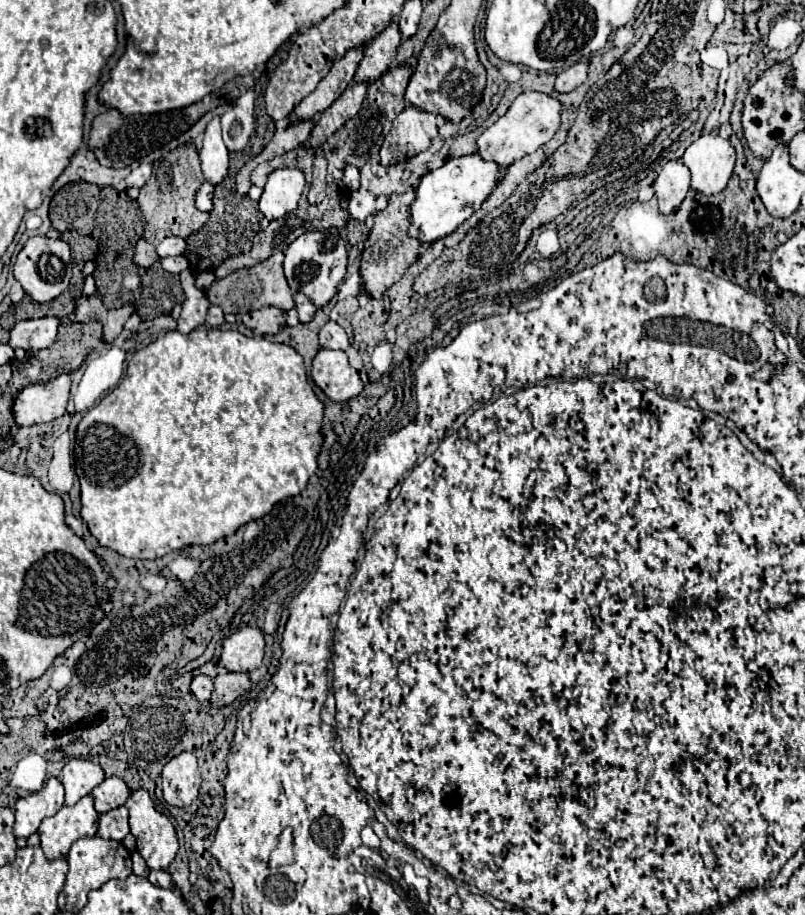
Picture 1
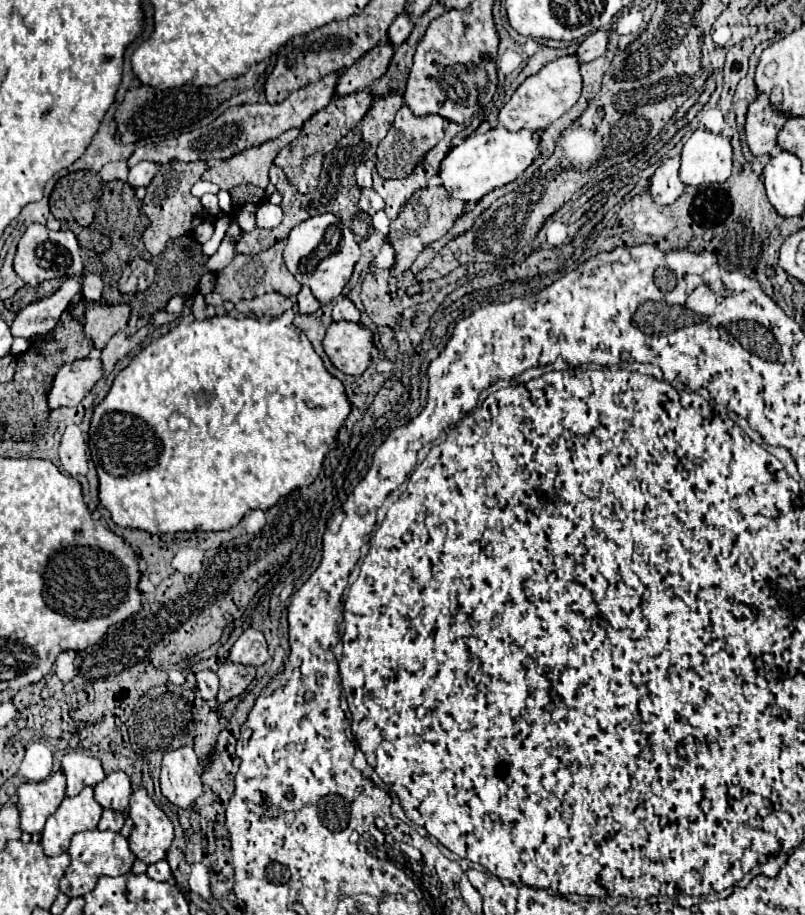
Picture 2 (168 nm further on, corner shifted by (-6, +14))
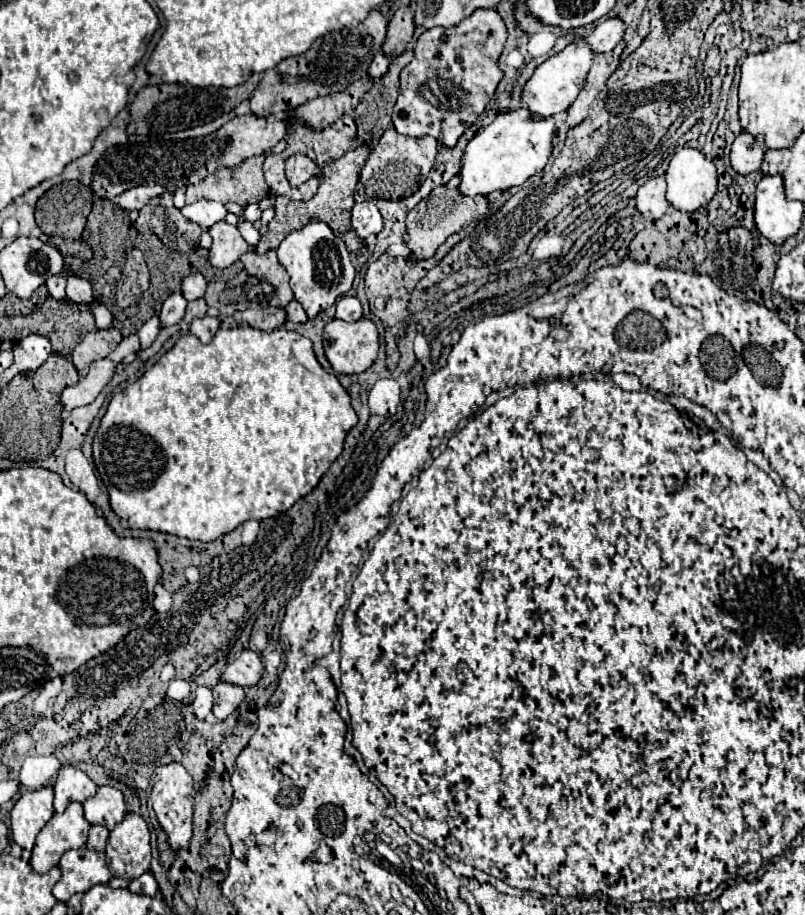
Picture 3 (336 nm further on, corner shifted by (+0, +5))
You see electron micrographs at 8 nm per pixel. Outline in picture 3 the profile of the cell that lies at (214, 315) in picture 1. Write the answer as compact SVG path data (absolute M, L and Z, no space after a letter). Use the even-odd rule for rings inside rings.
M194 300L194 302L190 302L190 304L188 304L184 320L186 320L186 322L190 322L192 318L202 318L202 316L206 316L206 312L208 312L206 302L204 302L204 300Z

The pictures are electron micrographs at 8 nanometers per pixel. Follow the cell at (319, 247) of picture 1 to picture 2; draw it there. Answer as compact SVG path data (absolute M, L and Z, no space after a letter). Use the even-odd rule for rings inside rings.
M332 213L314 215L308 221L302 221L290 231L284 247L284 263L288 271L296 277L300 285L310 287L310 291L322 305L330 303L342 293L352 277L358 259L360 247L356 243L356 235L342 223L342 219Z

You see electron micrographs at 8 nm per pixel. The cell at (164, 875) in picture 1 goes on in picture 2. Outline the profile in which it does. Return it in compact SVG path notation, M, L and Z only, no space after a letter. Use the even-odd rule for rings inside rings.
M156 861L156 863L148 865L146 875L154 881L170 881L172 879L172 871L168 867L168 861Z

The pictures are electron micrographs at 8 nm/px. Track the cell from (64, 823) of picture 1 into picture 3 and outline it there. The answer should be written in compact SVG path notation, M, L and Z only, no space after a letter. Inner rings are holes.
M80 802L68 804L62 814L54 814L50 822L40 830L36 846L32 850L30 864L36 872L46 874L60 862L60 856L70 848L82 848L86 844L90 822L84 818Z

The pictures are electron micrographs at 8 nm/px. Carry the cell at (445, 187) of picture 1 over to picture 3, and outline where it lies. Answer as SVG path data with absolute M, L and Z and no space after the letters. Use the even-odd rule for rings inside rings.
M518 108L506 114L498 114L482 132L478 132L466 146L458 190L464 196L488 196L496 190L508 190L524 184L530 176L540 172L552 152L554 122L550 118L534 118L526 108Z

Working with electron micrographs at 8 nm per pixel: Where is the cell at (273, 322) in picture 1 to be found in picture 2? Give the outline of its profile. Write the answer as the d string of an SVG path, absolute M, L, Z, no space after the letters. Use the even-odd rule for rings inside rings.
M264 293L248 301L248 307L256 317L278 317L284 311L292 309L292 305L294 303L288 297L282 297L280 293Z

